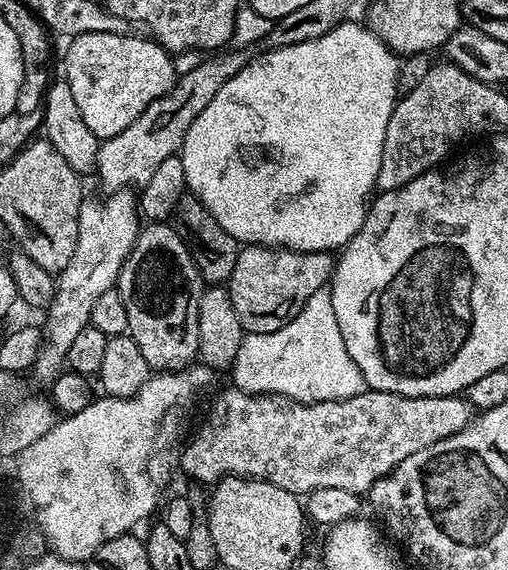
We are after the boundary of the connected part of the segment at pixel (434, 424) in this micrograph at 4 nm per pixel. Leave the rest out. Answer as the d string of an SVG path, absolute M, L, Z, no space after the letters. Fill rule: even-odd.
M232 386L226 388L210 406L201 429L194 436L192 433L181 449L180 471L182 468L191 479L206 486L216 484L224 476L248 476L298 494L323 490L326 486L365 494L379 478L399 466L403 458L411 458L411 454L463 430L475 416L473 405L460 395L411 398L366 390L346 400L299 404L286 396L256 396Z

